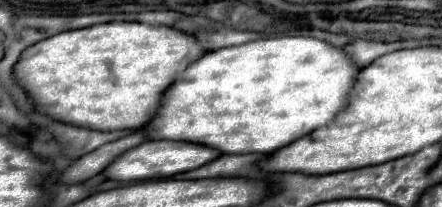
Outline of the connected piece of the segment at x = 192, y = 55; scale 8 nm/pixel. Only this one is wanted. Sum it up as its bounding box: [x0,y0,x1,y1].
[16,21,206,131]

